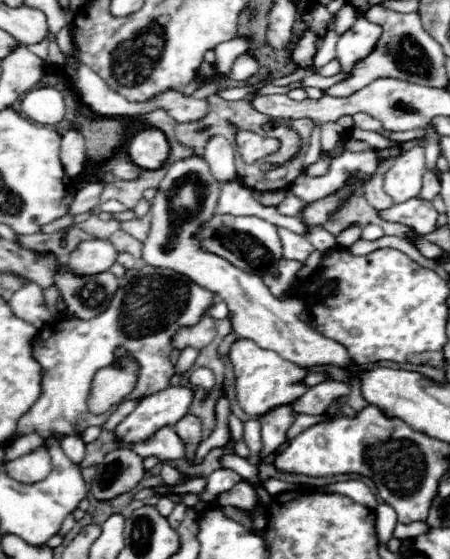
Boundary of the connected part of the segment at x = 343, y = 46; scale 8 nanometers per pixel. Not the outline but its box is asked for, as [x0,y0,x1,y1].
[337,17,381,69]

